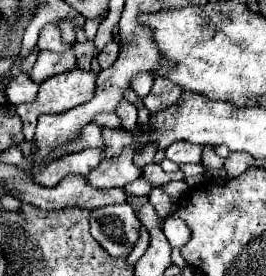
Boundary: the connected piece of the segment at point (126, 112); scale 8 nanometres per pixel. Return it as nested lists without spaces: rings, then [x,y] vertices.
[[[129,101],[119,103],[115,113],[121,119],[121,127],[123,129],[131,129],[133,131],[137,127],[137,107],[133,103],[129,103]]]

